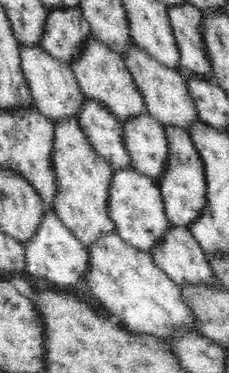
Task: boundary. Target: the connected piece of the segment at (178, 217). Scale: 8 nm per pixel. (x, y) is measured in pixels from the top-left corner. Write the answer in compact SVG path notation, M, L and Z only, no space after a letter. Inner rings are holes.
M163 125L166 138L168 138L168 159L166 159L166 169L162 173L162 177L158 177L155 181L162 192L162 200L164 200L164 210L166 216L174 225L180 227L190 227L206 209L208 198L206 198L206 174L204 162L194 146L194 140L186 129L174 127L173 125Z

